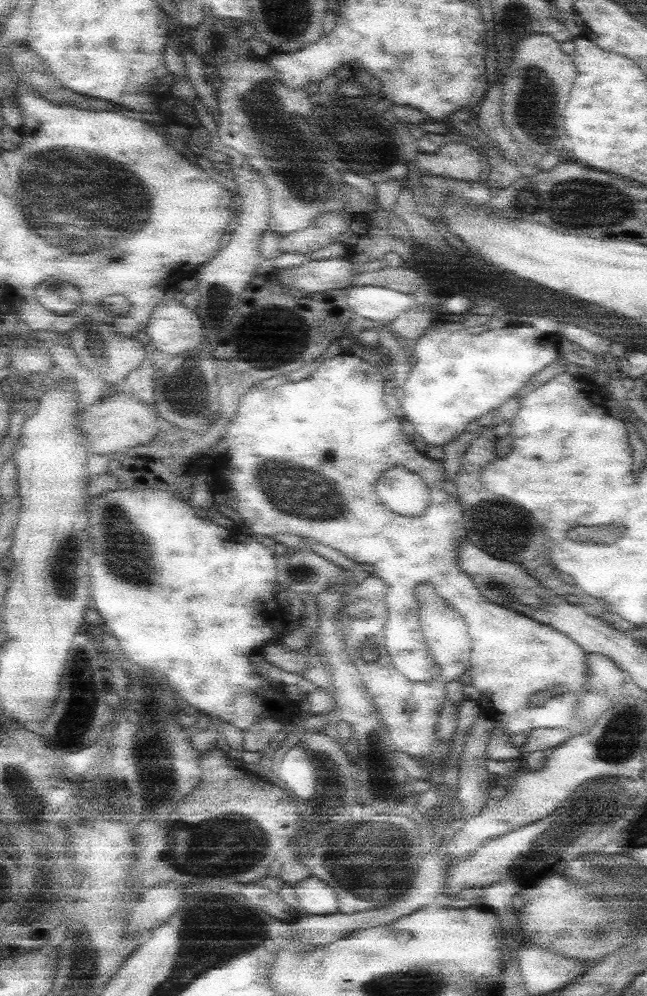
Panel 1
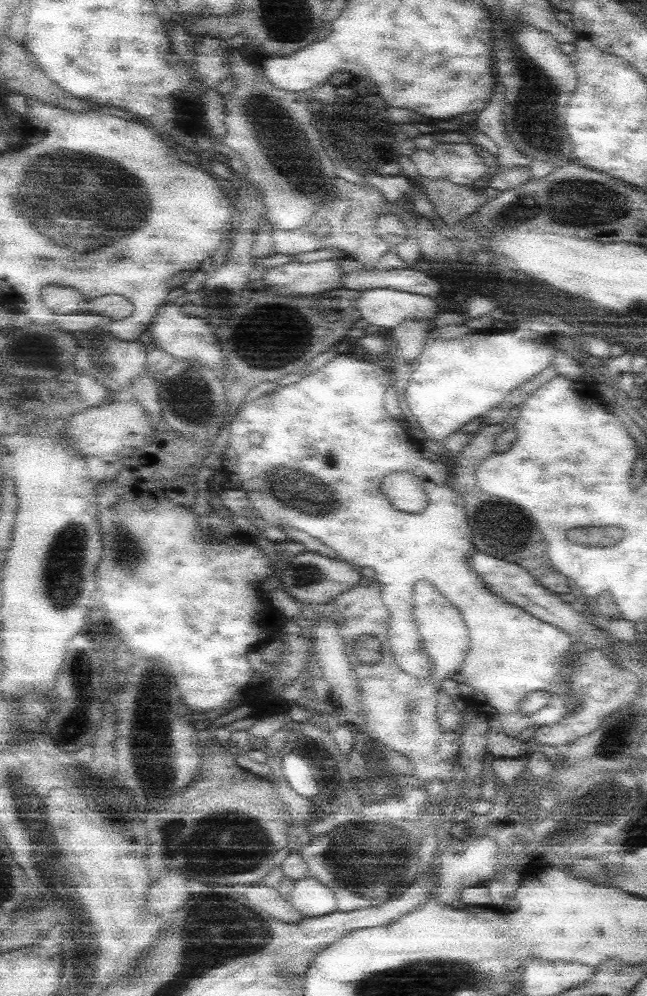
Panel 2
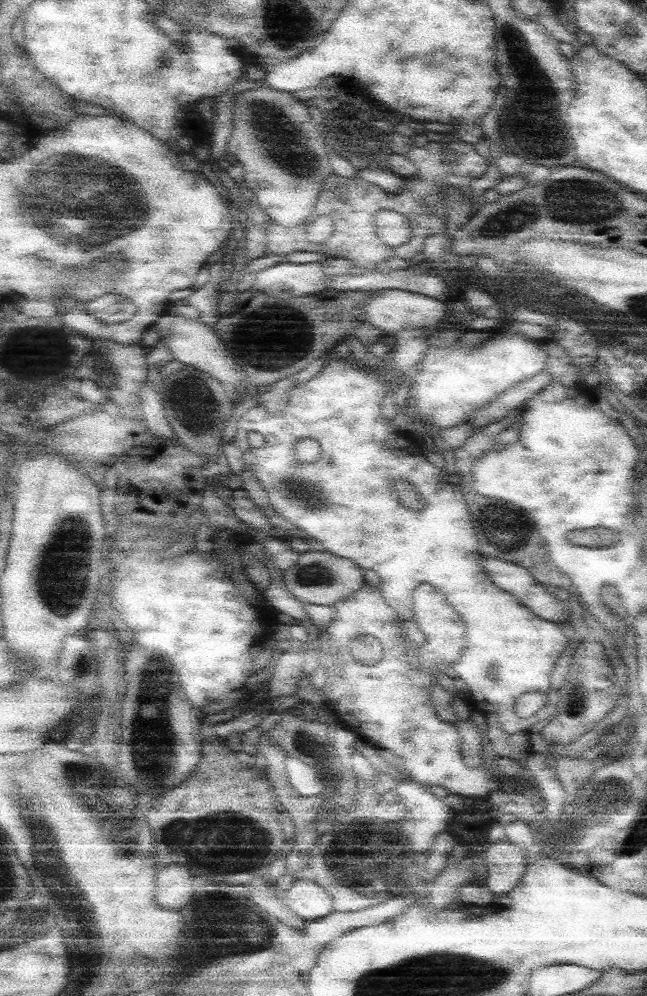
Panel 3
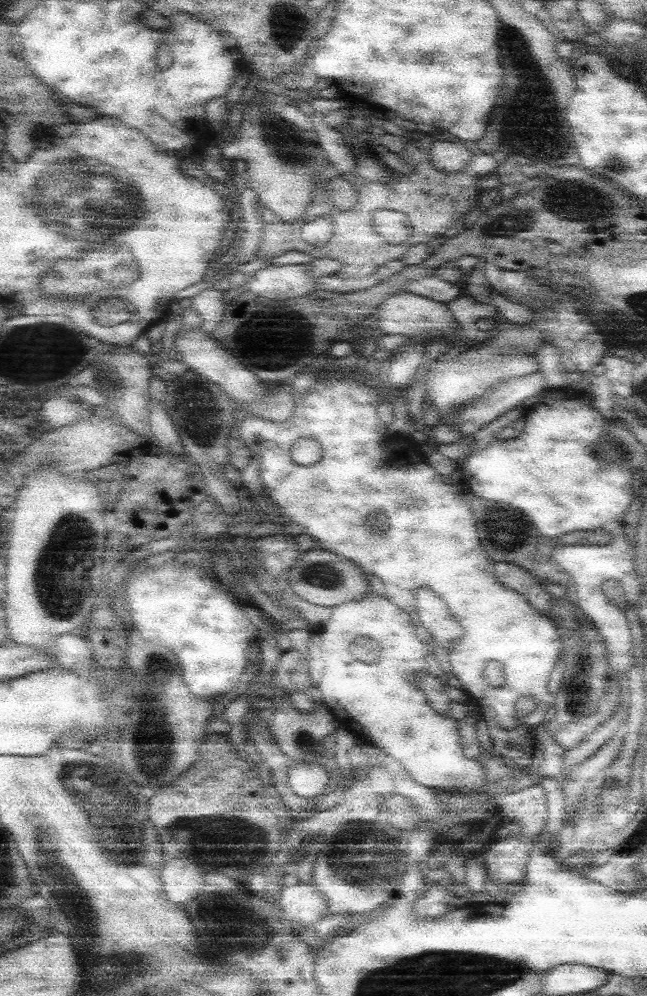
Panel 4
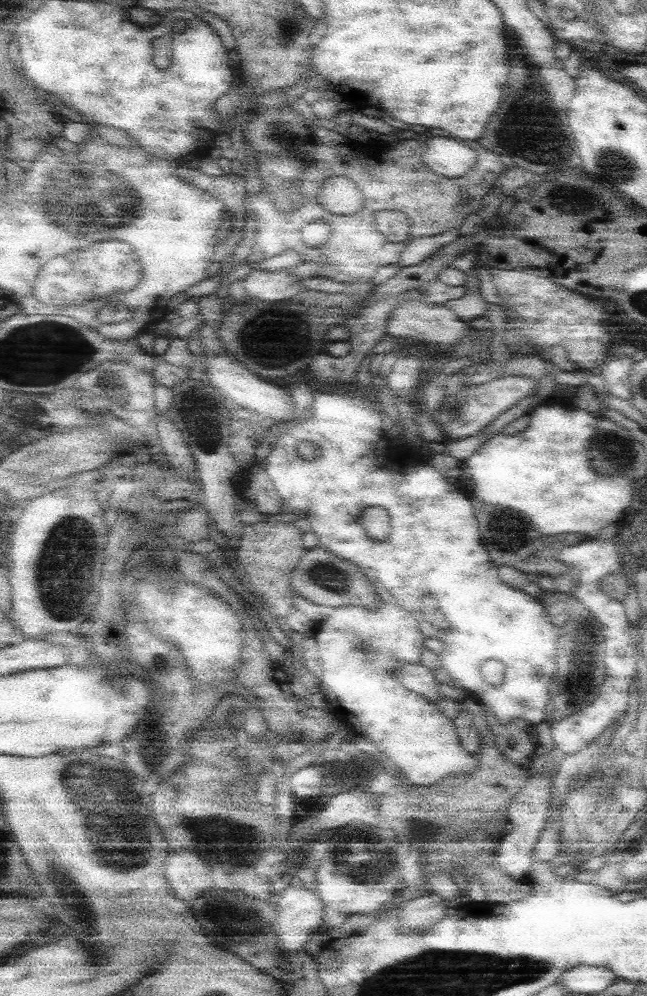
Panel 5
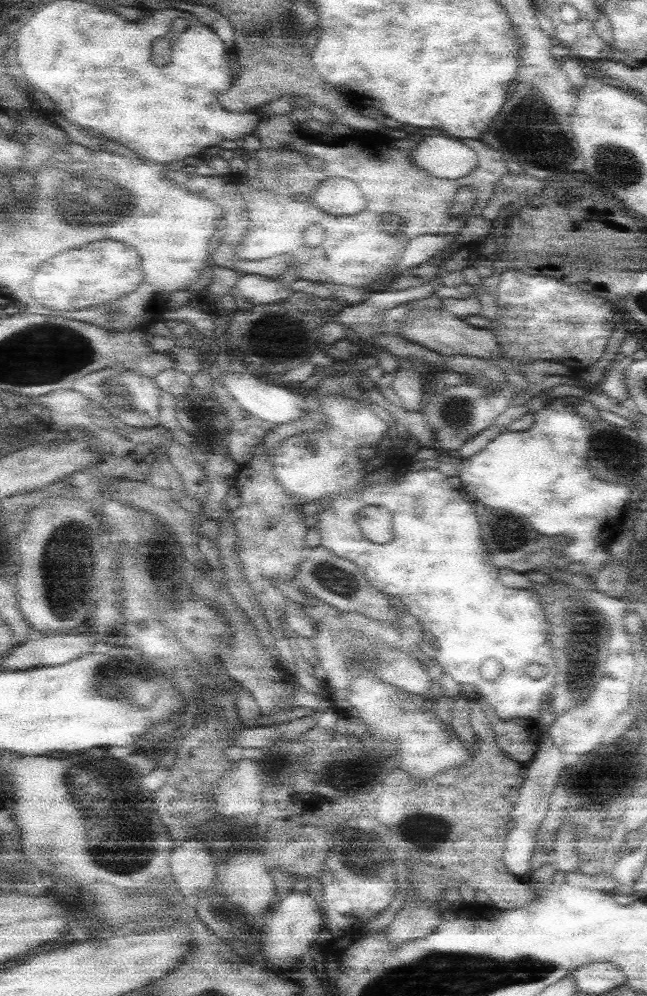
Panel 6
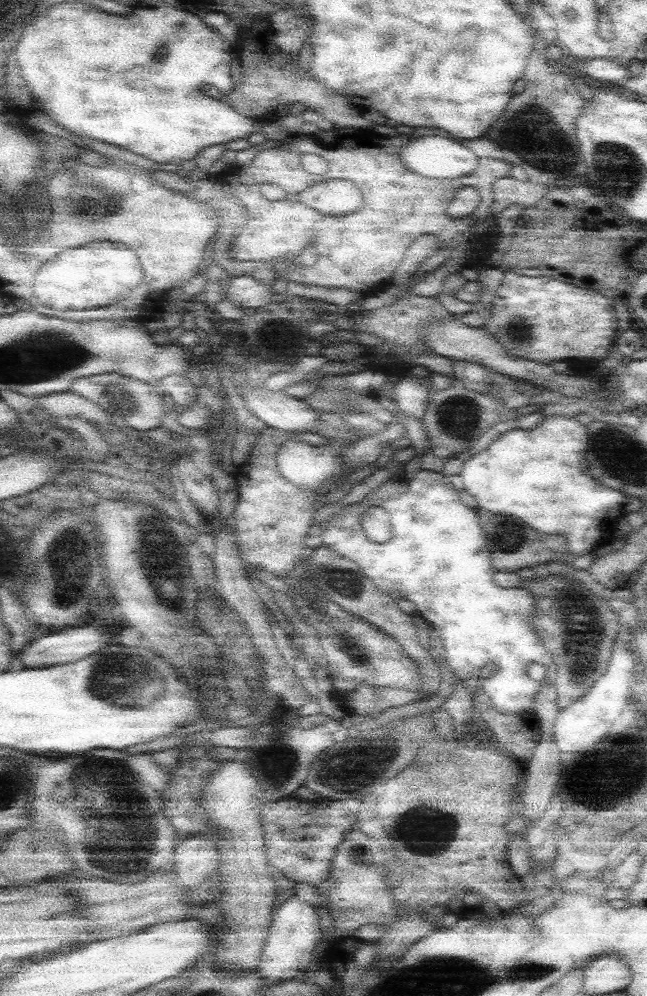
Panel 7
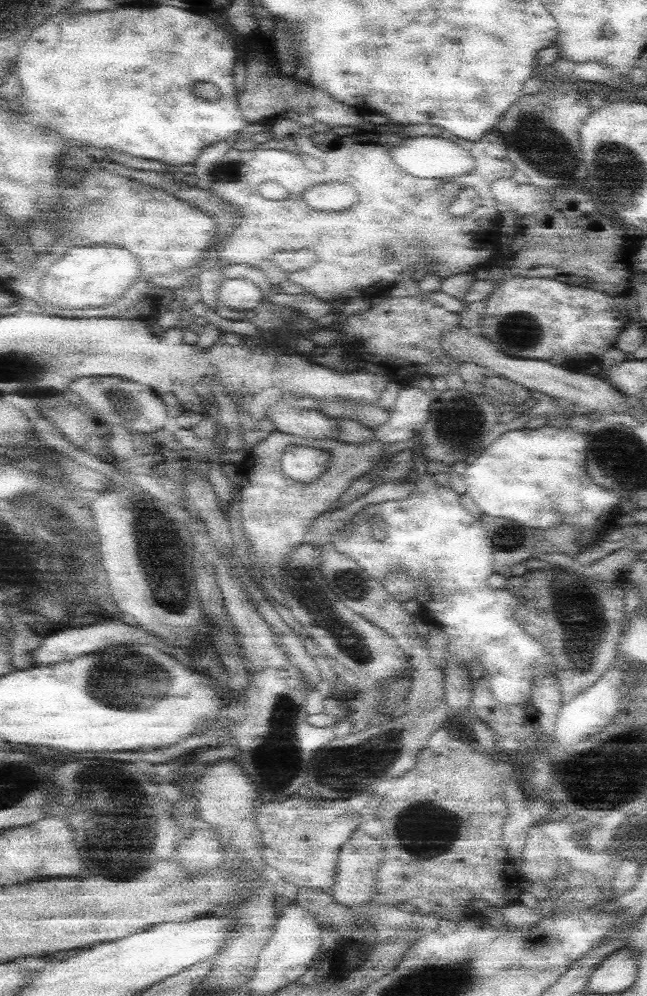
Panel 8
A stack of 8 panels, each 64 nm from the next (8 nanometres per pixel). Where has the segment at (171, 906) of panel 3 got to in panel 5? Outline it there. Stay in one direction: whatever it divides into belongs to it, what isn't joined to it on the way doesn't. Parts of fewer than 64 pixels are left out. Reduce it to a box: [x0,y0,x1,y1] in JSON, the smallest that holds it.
[165,850,211,902]

